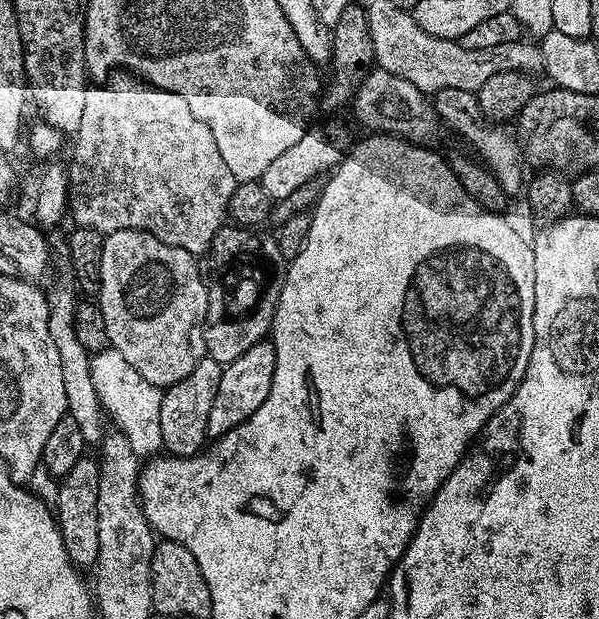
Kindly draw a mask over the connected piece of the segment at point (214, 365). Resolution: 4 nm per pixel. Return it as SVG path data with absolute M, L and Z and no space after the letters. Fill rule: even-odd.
M206 357L197 362L183 381L175 381L175 385L164 388L163 405L159 405L159 433L161 446L170 456L196 455L206 446L207 421L211 417L215 393L219 390L221 369L222 364Z

